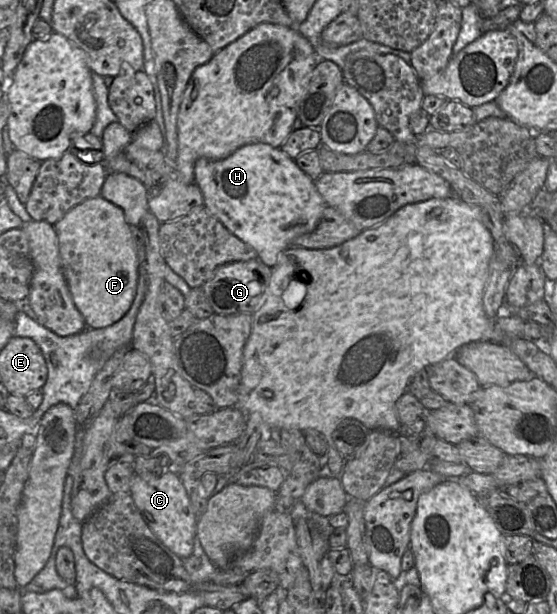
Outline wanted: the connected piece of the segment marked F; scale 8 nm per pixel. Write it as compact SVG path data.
M99 195L71 208L53 226L58 236L61 269L74 305L83 316L86 327L105 328L120 320L133 303L139 277L133 234L123 210Z

